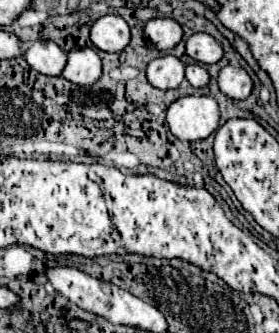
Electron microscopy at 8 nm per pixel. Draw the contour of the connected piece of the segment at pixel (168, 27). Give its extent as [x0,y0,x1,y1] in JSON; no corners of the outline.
[145,17,181,51]

